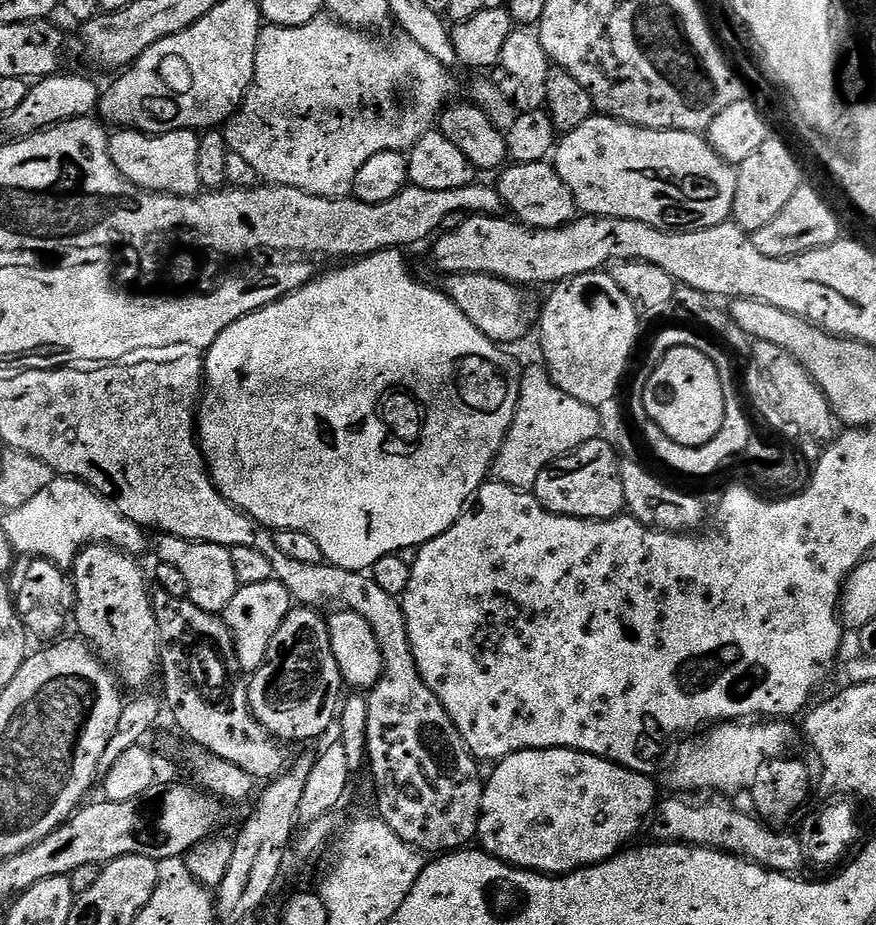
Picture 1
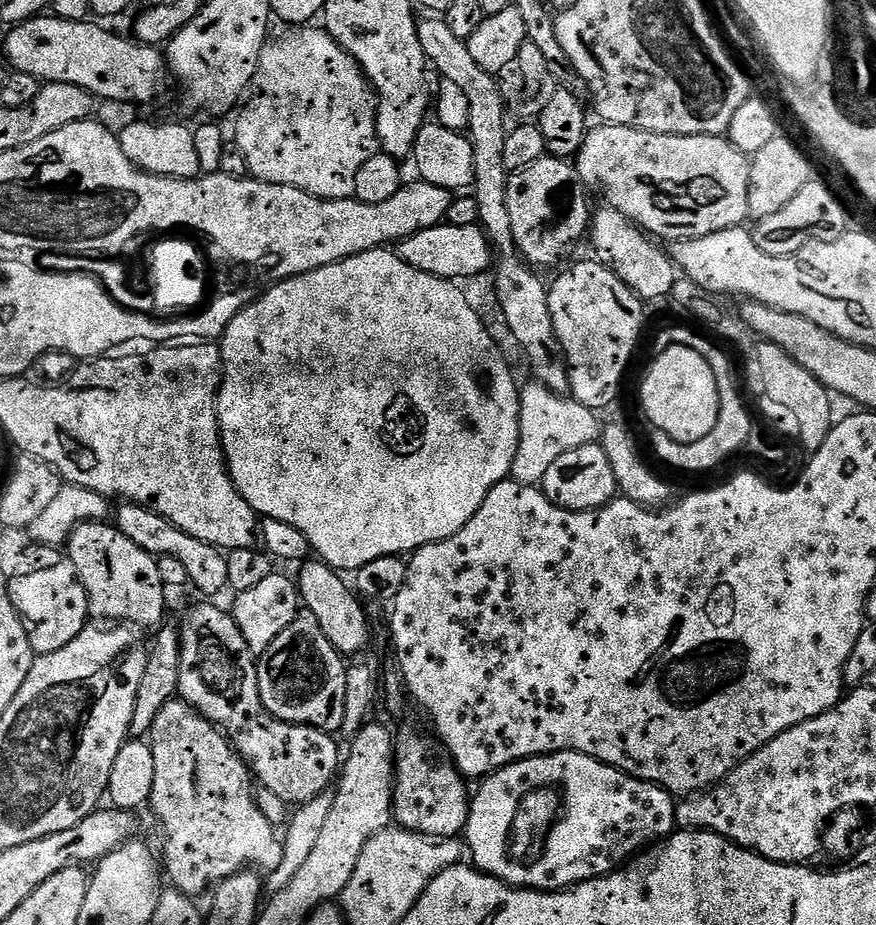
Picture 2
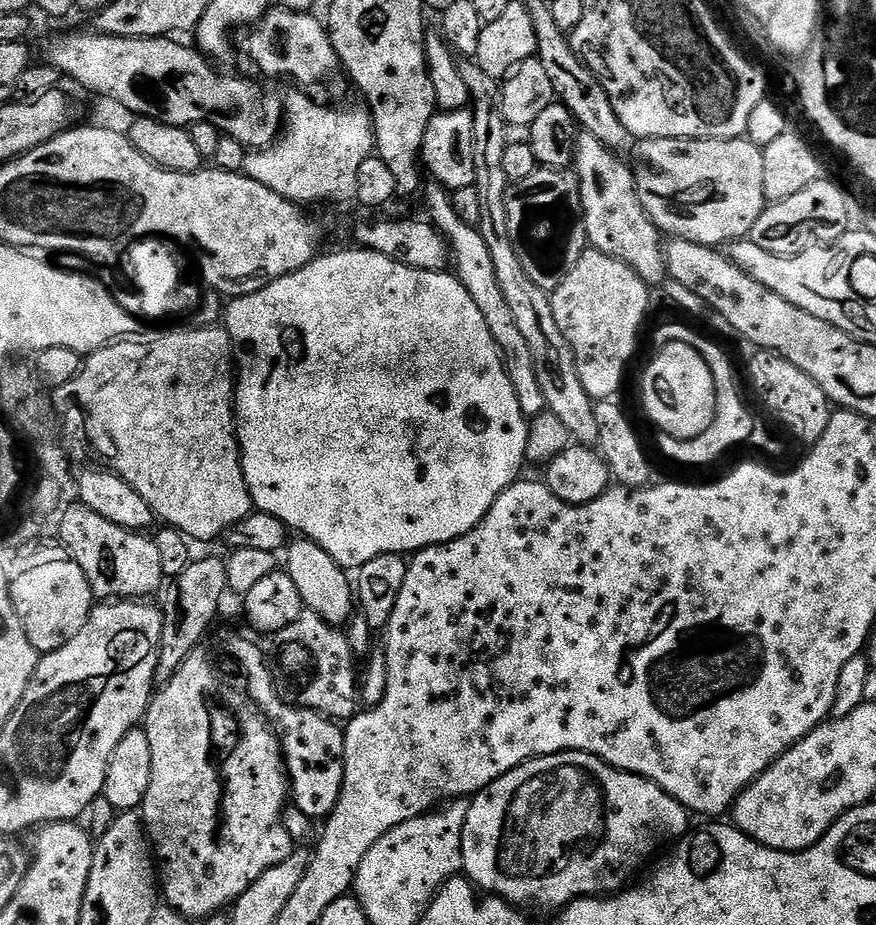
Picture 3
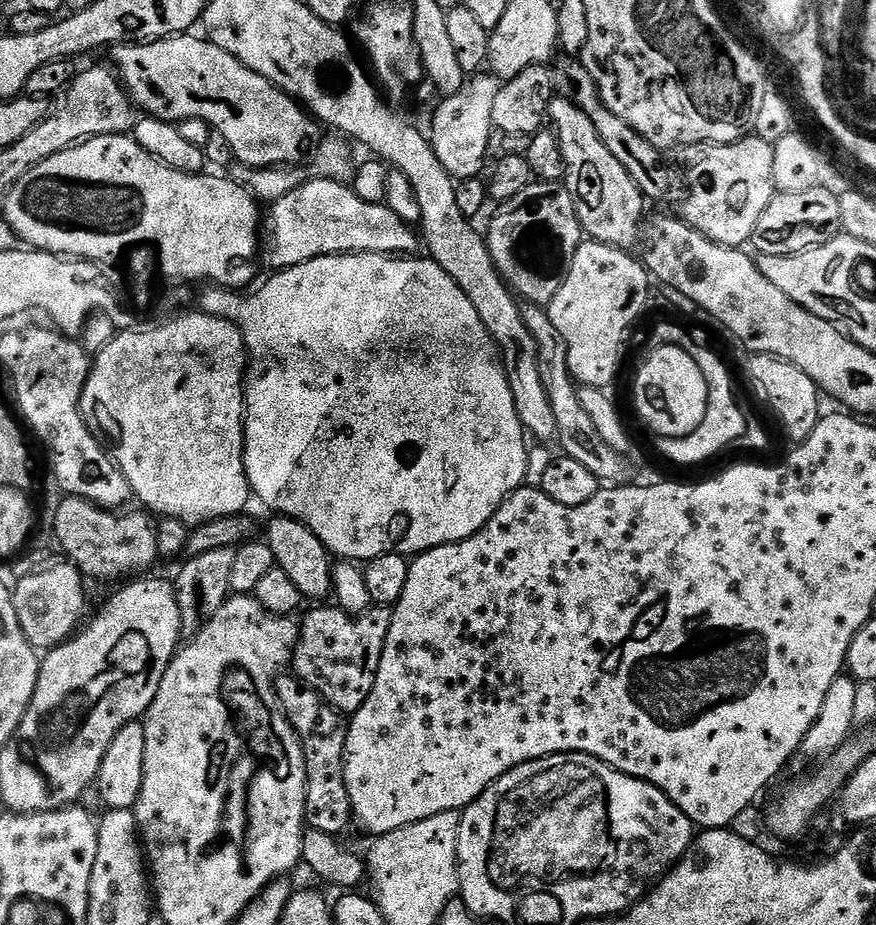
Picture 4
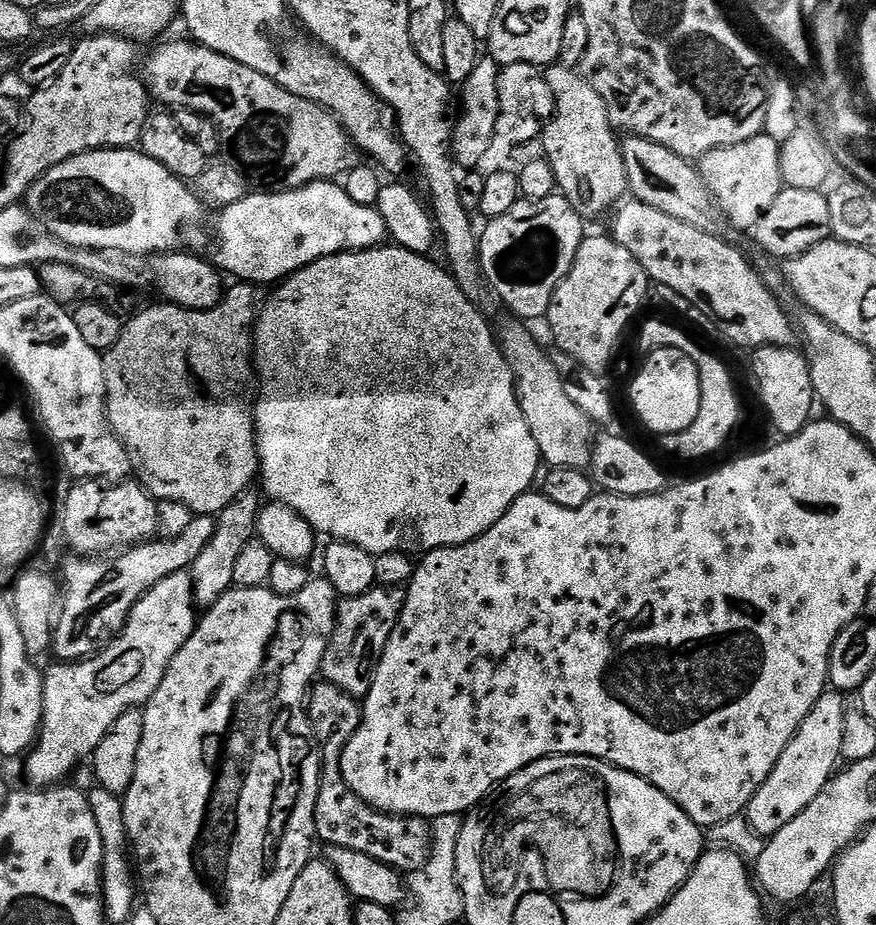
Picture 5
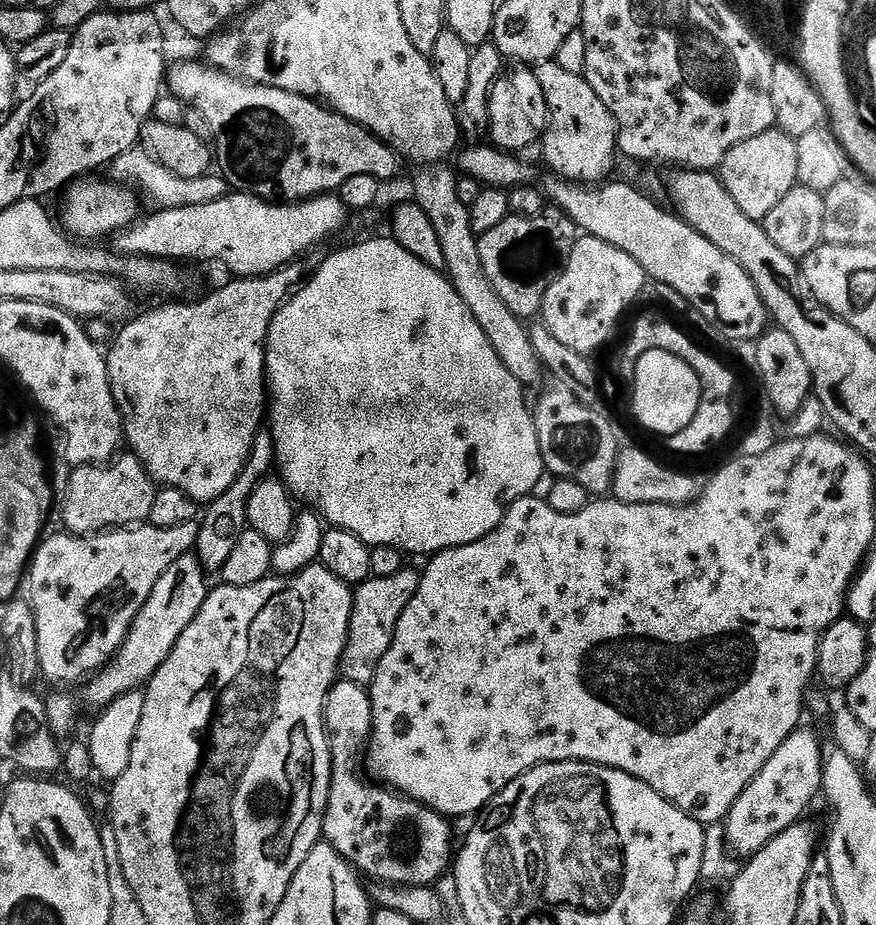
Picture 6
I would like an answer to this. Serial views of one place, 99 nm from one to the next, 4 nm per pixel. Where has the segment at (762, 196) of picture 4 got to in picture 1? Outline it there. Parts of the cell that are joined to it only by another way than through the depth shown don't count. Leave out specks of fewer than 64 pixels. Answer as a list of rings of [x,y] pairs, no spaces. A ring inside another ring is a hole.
[[[594,114],[578,130],[559,137],[554,149],[554,166],[562,182],[570,186],[577,209],[585,216],[646,222],[665,230],[699,230],[729,223],[732,215],[736,168],[726,163],[699,132],[639,128],[612,116]]]

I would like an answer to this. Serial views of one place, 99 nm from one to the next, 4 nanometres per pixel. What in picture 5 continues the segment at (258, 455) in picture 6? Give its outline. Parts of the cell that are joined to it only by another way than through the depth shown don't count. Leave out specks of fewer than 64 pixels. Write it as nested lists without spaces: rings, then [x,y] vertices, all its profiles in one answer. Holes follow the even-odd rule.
[[[249,490],[230,502],[219,512],[216,520],[216,533],[206,546],[202,546],[202,554],[194,558],[190,575],[192,577],[192,598],[195,607],[207,610],[222,598],[222,594],[234,585],[234,562],[238,554],[242,554],[242,546],[256,536],[256,520],[260,517],[262,500],[255,496],[255,491]]]

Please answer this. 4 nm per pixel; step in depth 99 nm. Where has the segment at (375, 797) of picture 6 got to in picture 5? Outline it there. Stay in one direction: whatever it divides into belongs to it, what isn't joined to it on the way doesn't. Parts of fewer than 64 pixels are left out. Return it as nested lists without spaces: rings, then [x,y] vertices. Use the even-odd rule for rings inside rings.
[[[320,682],[309,691],[306,707],[320,746],[320,785],[318,802],[314,806],[314,826],[319,843],[342,846],[346,850],[360,850],[362,854],[378,858],[378,862],[390,865],[401,874],[418,871],[432,855],[433,825],[424,818],[394,816],[371,808],[344,781],[342,754],[350,738],[354,738],[360,728],[361,701],[338,686]]]

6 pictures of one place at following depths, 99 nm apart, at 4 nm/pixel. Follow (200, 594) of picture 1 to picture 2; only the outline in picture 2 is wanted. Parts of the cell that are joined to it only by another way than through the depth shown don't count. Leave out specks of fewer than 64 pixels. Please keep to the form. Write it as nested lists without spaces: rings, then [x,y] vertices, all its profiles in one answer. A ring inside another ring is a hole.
[[[124,502],[117,508],[120,509],[117,512],[115,509],[114,523],[120,532],[126,534],[126,538],[130,538],[130,542],[142,546],[142,550],[151,552],[157,557],[173,556],[178,558],[178,562],[182,562],[182,567],[186,569],[191,587],[193,589],[196,587],[204,595],[201,597],[216,598],[212,596],[216,596],[220,591],[228,588],[226,555],[221,549],[202,542],[198,538],[190,538],[190,534],[178,530],[178,526],[174,526],[166,518],[162,518],[156,512],[152,512],[140,504]]]

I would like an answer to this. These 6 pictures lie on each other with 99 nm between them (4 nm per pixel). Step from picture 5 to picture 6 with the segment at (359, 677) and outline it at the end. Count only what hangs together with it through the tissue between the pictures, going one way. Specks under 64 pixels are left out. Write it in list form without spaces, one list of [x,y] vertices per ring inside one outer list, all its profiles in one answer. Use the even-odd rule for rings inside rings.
[[[405,566],[390,578],[373,576],[355,589],[348,641],[340,659],[339,675],[343,679],[355,684],[372,685],[382,658],[386,658],[386,650],[390,650],[390,642],[394,642],[398,618],[402,618],[402,610],[406,610],[410,598],[414,598],[420,578],[421,573],[417,569],[415,572],[412,566]]]

